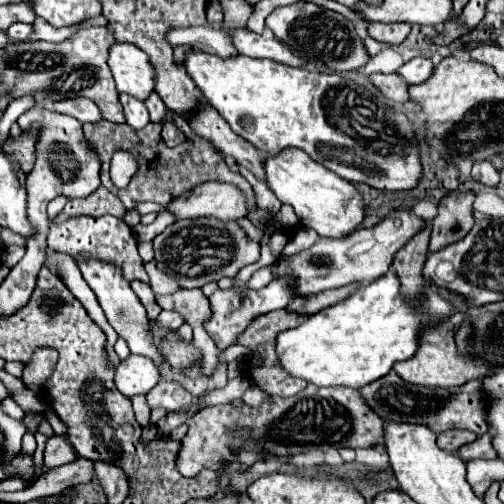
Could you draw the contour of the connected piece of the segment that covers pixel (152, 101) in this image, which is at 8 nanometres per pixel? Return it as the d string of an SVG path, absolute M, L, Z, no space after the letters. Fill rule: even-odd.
M151 94L151 98L147 98L145 106L149 108L149 114L151 114L151 118L153 118L155 124L163 124L163 122L165 122L167 108L163 106L163 100L161 100L157 94Z

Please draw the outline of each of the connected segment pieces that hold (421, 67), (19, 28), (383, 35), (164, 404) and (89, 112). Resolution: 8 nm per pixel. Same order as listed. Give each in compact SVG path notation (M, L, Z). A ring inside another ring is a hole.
M413 58L407 64L403 64L397 74L401 74L409 84L423 84L431 78L435 64L429 58Z
M21 22L13 24L13 26L7 30L7 34L9 34L11 38L15 38L15 40L27 40L31 32L33 32L33 28L31 28L29 24L21 24Z
M369 24L369 36L377 42L383 42L383 44L391 44L391 46L397 46L401 44L411 32L411 26L407 24Z
M161 380L149 394L147 394L147 402L151 408L167 408L169 412L185 408L193 402L193 396L179 384L179 382L165 382Z
M67 98L67 100L53 102L53 110L59 114L67 114L67 116L77 118L81 124L103 120L97 104L87 100L87 98Z

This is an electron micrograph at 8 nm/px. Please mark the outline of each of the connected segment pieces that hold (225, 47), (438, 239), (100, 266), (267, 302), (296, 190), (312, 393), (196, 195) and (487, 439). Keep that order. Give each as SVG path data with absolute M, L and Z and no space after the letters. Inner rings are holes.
M209 24L203 26L191 26L191 28L175 28L171 30L171 34L167 34L171 46L193 46L197 50L203 50L207 54L219 56L219 58L231 58L231 56L239 56L237 48L233 46L231 36L221 30L221 28L213 28Z
M455 192L447 194L439 204L439 214L433 218L433 232L429 240L429 250L441 250L447 244L453 244L467 236L473 220L473 192Z
M75 256L75 262L85 278L85 282L89 284L89 288L95 292L109 324L115 328L115 332L127 340L129 348L133 354L145 354L147 358L151 358L161 374L165 374L165 370L169 368L167 362L163 362L163 356L159 354L159 350L153 348L153 342L151 342L151 336L147 334L147 326L149 326L149 318L145 314L145 308L143 304L139 302L137 294L131 290L131 284L123 278L123 270L119 266L115 266L113 262L107 262L107 260L101 260L101 258L83 258L83 256Z
M245 266L239 274L237 274L237 286L229 288L229 290L215 290L215 294L209 298L209 304L211 304L211 318L205 320L203 328L207 330L207 334L213 338L213 342L217 344L217 348L223 352L225 348L237 344L237 338L245 332L245 328L259 316L267 314L267 312L273 312L273 310L279 310L279 308L285 308L293 298L291 294L295 294L295 288L293 288L293 282L291 278L281 278L281 280L273 280L269 286L261 288L261 290L253 290L249 292L249 296L245 300L239 298L239 286L255 272L255 266Z
M295 148L283 150L283 154L269 156L265 160L267 186L275 192L281 204L293 206L299 224L313 228L323 238L345 238L361 226L365 218L365 202L361 192L347 180L339 178L335 172L313 162L307 154Z
M307 386L303 394L295 398L269 396L259 408L247 408L247 412L197 412L189 420L189 430L181 440L181 450L177 456L177 470L185 478L197 476L201 470L221 472L227 464L241 464L241 472L249 470L255 462L265 460L267 456L295 456L309 450L329 448L371 448L383 436L383 420L367 406L361 392L355 388L317 388ZM237 430L247 430L245 436L237 438Z
M205 182L193 190L189 200L171 200L169 210L175 212L179 220L201 216L215 216L219 220L239 220L247 216L247 198L235 184Z
M487 432L481 438L477 438L475 442L467 444L467 446L461 446L457 456L463 458L465 462L473 460L473 458L499 458L493 444L491 444L491 440L493 440L493 436L491 436L491 432Z

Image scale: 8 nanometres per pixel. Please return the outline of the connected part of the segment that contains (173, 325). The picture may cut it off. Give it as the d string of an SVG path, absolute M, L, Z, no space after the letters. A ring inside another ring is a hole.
M162 310L155 322L171 329L178 329L182 324L184 324L185 320L176 311Z

